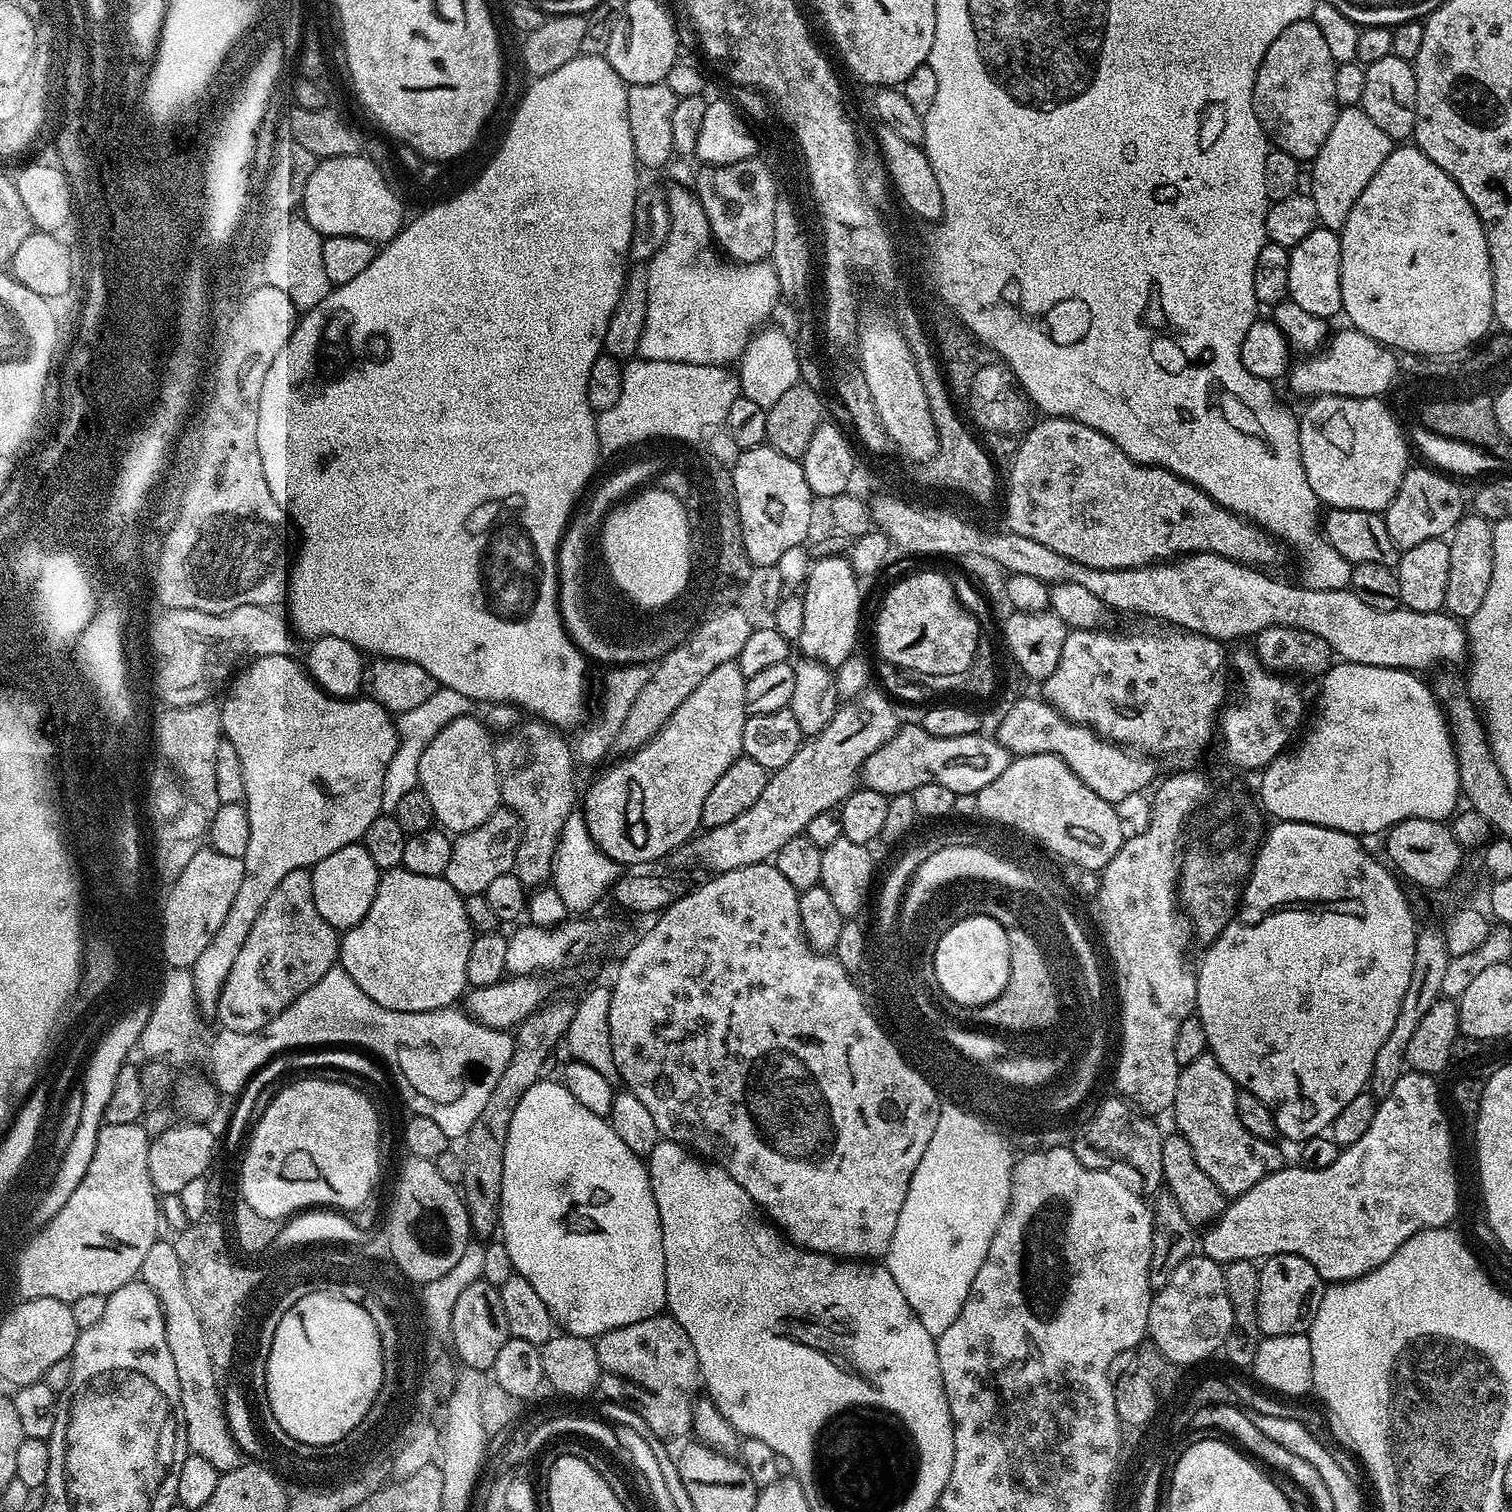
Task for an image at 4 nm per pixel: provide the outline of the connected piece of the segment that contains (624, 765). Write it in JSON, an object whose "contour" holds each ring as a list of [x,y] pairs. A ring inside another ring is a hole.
{"contour":[[[735,660],[722,662],[722,666],[717,666],[709,676],[702,678],[700,685],[694,689],[694,694],[690,694],[690,698],[686,698],[686,702],[682,702],[682,706],[678,706],[678,710],[674,710],[674,714],[666,722],[666,726],[660,729],[643,748],[635,749],[627,758],[621,759],[624,761],[617,768],[610,769],[601,780],[596,780],[589,786],[588,793],[584,796],[582,811],[590,838],[593,839],[597,847],[620,866],[625,866],[625,864],[648,864],[651,860],[660,860],[667,852],[672,852],[681,845],[681,848],[687,845],[697,835],[696,828],[701,827],[700,819],[702,818],[702,806],[706,803],[706,794],[710,794],[714,782],[718,782],[718,778],[722,778],[722,774],[726,774],[726,770],[730,770],[732,763],[739,760],[742,755],[742,726],[748,721],[748,718],[746,678]]]}

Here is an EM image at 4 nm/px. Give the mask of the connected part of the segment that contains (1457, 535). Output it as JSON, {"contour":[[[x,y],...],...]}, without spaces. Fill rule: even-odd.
{"contour":[[[1465,514],[1447,537],[1450,550],[1450,578],[1446,581],[1444,608],[1449,616],[1467,618],[1482,606],[1486,589],[1490,587],[1490,574],[1494,574],[1494,534],[1492,524],[1484,516]]]}

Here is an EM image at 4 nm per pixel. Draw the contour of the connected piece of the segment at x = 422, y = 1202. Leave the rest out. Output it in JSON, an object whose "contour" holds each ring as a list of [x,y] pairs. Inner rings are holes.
{"contour":[[[408,1156],[405,1161],[388,1208],[387,1250],[401,1274],[423,1286],[442,1278],[457,1264],[474,1233],[461,1189],[438,1174],[436,1162],[417,1156]]]}

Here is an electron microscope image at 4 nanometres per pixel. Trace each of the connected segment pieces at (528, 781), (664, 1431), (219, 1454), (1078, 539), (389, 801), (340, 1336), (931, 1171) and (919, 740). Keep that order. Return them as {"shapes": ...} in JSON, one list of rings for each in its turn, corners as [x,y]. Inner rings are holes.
{"shapes":[[[[529,720],[519,723],[513,730],[501,735],[493,752],[495,766],[499,772],[499,788],[501,803],[510,808],[520,820],[520,842],[516,851],[513,871],[522,882],[525,890],[535,890],[547,885],[553,875],[553,865],[557,856],[560,834],[567,816],[574,810],[574,752],[571,745],[566,744],[562,735],[551,723],[541,720]]],[[[661,1314],[658,1316],[651,1316],[650,1318],[646,1318],[645,1320],[639,1320],[638,1322],[630,1322],[630,1326],[622,1326],[621,1328],[615,1328],[614,1330],[610,1330],[609,1332],[604,1333],[603,1336],[599,1337],[595,1341],[596,1353],[598,1354],[598,1366],[600,1367],[600,1386],[598,1389],[599,1395],[605,1396],[605,1401],[611,1402],[613,1404],[620,1404],[624,1408],[629,1408],[630,1410],[634,1410],[638,1414],[638,1418],[642,1418],[642,1422],[646,1422],[646,1426],[650,1426],[650,1430],[654,1430],[654,1434],[658,1434],[658,1438],[662,1438],[663,1440],[672,1442],[675,1441],[675,1436],[684,1436],[689,1435],[692,1432],[692,1409],[696,1407],[696,1402],[698,1399],[698,1393],[696,1393],[696,1384],[698,1388],[698,1381],[700,1380],[700,1363],[698,1362],[698,1354],[694,1350],[694,1342],[690,1342],[690,1338],[686,1334],[686,1330],[682,1330],[682,1326],[676,1319],[674,1319],[671,1314]]],[[[158,1238],[152,1243],[140,1267],[139,1279],[150,1286],[164,1315],[166,1342],[178,1374],[180,1409],[184,1415],[189,1453],[198,1458],[206,1458],[206,1462],[210,1462],[210,1466],[214,1466],[222,1474],[239,1468],[242,1453],[228,1425],[228,1415],[224,1412],[224,1398],[215,1382],[214,1368],[210,1362],[208,1343],[198,1314],[186,1294],[182,1266],[178,1262],[176,1245],[171,1239]]],[[[1048,416],[1041,424],[1040,421],[1033,423],[1032,427],[1023,433],[1020,442],[1016,453],[1012,456],[1012,465],[1008,468],[1007,531],[1018,534],[1022,538],[1034,538],[1034,542],[1042,542],[1042,546],[1050,546],[1050,550],[1058,550],[1058,554],[1062,554],[1082,566],[1102,570],[1145,568],[1147,564],[1168,562],[1173,558],[1180,558],[1193,552],[1213,552],[1249,566],[1268,566],[1264,564],[1272,564],[1276,560],[1277,541],[1269,536],[1263,528],[1257,528],[1251,520],[1245,520],[1243,516],[1235,516],[1231,510],[1211,500],[1198,486],[1186,483],[1170,470],[1157,468],[1150,464],[1139,464],[1137,460],[1130,459],[1113,440],[1106,438],[1106,434],[1102,434],[1082,422],[1068,420],[1065,416]]],[[[441,687],[427,702],[421,702],[415,710],[399,713],[396,720],[396,733],[400,736],[398,746],[394,750],[394,758],[390,758],[390,766],[386,770],[386,778],[382,786],[382,809],[385,813],[395,813],[398,801],[410,790],[418,786],[418,762],[422,762],[422,750],[434,742],[436,735],[454,718],[473,715],[474,702],[466,698],[466,694],[458,694],[458,690]]],[[[309,1294],[286,1310],[284,1324],[278,1323],[270,1346],[268,1369],[268,1401],[278,1426],[301,1445],[340,1444],[373,1411],[376,1395],[385,1387],[384,1370],[380,1367],[380,1348],[374,1347],[372,1324],[368,1318],[346,1302],[323,1300]]],[[[948,1105],[941,1110],[934,1136],[928,1138],[929,1155],[921,1158],[914,1178],[910,1178],[910,1190],[906,1190],[898,1226],[894,1226],[886,1267],[894,1282],[898,1282],[898,1290],[906,1294],[910,1310],[914,1310],[918,1322],[926,1326],[931,1336],[941,1336],[950,1322],[958,1318],[966,1294],[970,1294],[970,1286],[974,1286],[974,1278],[978,1270],[982,1270],[982,1262],[986,1262],[990,1242],[994,1242],[994,1234],[1012,1201],[1013,1145],[1008,1145],[1002,1136],[974,1114]]],[[[905,723],[881,748],[874,750],[874,754],[870,754],[870,758],[866,758],[864,767],[858,773],[863,787],[873,788],[883,796],[890,797],[910,794],[918,786],[926,786],[926,782],[938,782],[938,786],[947,786],[956,792],[957,797],[964,798],[981,792],[983,788],[990,786],[990,782],[994,782],[994,778],[998,778],[998,774],[1002,774],[1002,770],[1006,770],[1010,753],[991,735],[988,737],[975,732],[964,734],[962,738],[938,738],[926,731],[919,723],[911,723]]]]}

